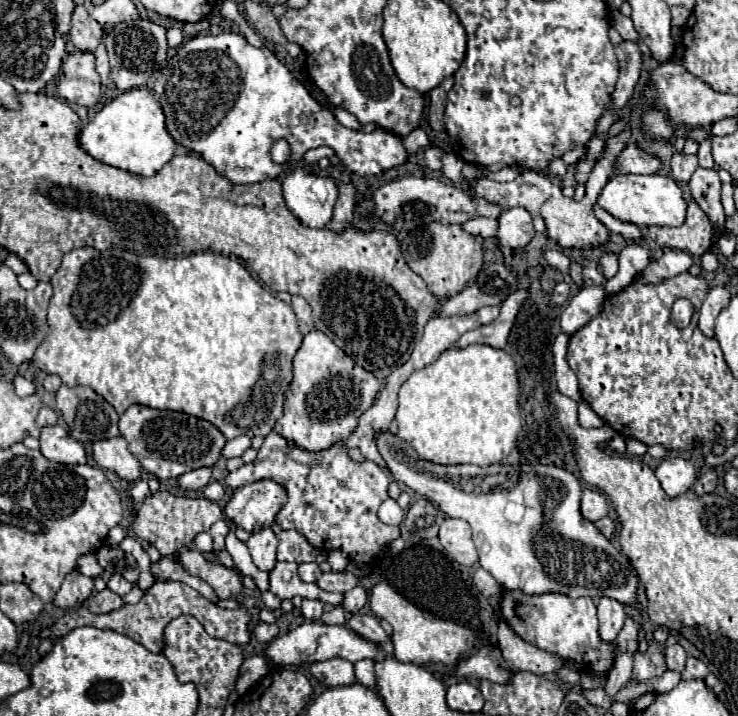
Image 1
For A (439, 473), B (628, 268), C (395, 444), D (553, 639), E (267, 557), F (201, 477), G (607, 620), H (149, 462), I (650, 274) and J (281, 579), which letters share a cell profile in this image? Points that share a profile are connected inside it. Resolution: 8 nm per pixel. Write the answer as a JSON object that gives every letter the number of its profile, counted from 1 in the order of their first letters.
{"A":1,"B":2,"C":1,"D":3,"E":4,"F":5,"G":6,"H":7,"I":8,"J":9}

